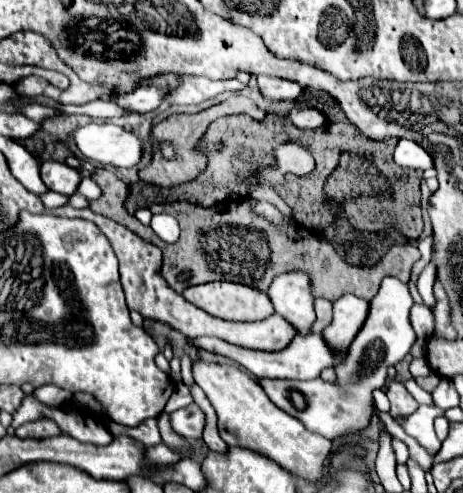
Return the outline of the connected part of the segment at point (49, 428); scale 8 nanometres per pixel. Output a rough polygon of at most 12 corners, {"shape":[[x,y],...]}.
{"shape":[[53,420],[29,422],[17,438],[51,438],[61,434]]}

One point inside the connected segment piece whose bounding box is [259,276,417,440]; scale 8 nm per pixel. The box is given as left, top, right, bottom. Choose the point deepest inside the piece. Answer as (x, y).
(332, 410)

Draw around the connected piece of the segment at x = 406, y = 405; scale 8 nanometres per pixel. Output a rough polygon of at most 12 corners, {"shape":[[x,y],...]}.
{"shape":[[393,380],[387,386],[391,416],[409,416],[419,408],[407,388]]}

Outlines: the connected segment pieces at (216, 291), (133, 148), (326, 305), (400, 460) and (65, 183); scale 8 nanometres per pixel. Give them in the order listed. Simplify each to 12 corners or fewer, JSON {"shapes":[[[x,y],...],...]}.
{"shapes":[[[237,282],[189,286],[185,300],[235,322],[269,318],[267,292]],[[89,124],[73,134],[95,162],[133,168],[145,142],[115,124]],[[315,300],[317,318],[311,332],[321,332],[331,322],[331,302]],[[393,438],[392,448],[397,464],[405,464],[409,458],[407,445]],[[65,162],[41,164],[41,180],[49,190],[71,196],[81,172]]]}

